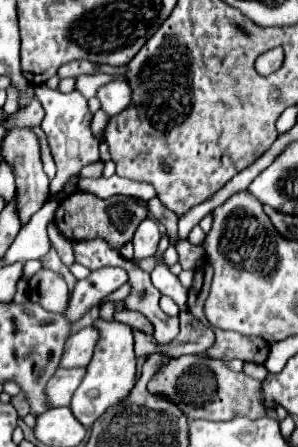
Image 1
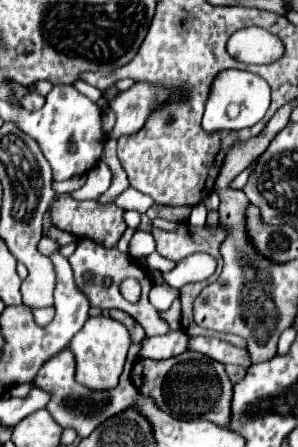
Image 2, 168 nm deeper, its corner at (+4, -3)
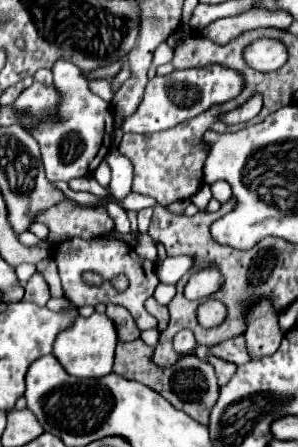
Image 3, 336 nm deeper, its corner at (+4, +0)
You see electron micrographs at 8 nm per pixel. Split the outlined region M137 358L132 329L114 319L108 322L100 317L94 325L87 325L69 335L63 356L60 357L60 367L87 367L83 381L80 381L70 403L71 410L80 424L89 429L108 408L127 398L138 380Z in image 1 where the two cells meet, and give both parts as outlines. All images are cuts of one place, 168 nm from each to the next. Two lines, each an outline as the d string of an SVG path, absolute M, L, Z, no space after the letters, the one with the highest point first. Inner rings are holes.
M101 317L94 322L99 328L100 337L96 341L96 348L92 353L91 361L88 361L87 372L84 373L83 381L76 388L70 403L71 410L79 423L92 427L95 421L111 406L116 406L120 401L127 398L131 389L134 388L137 375L137 358L134 351L134 336L132 329L127 324L102 320Z
M87 325L72 332L66 341L63 356L60 357L60 367L87 367L99 337L100 330L94 325Z

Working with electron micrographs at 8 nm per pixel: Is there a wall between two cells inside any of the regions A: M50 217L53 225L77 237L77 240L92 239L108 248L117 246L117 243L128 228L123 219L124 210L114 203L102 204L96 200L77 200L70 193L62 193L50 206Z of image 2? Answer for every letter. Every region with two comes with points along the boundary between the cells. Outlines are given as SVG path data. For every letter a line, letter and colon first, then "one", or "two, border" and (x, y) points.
A: one

